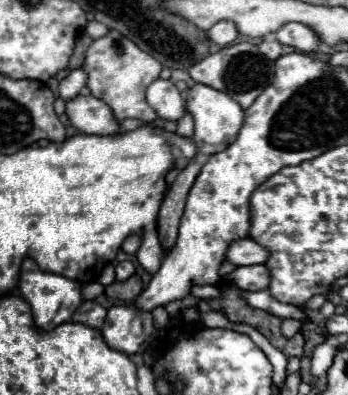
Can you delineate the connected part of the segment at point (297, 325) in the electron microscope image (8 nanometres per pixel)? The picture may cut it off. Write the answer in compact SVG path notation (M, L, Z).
M285 318L283 324L281 324L281 332L285 338L291 338L295 332L299 332L303 328L303 320L297 320L297 318Z

